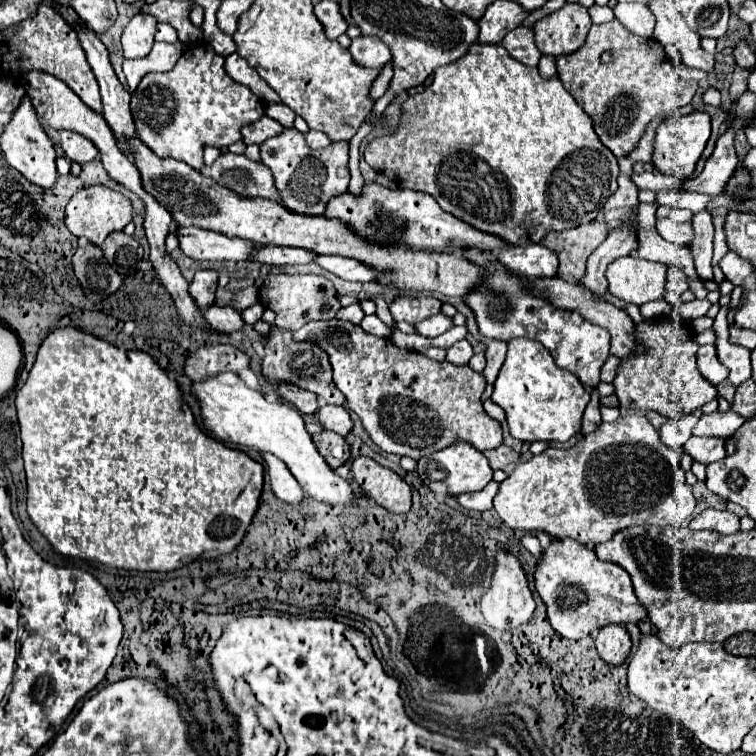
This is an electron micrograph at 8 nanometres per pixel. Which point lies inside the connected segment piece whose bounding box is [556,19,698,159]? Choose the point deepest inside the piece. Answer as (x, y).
(639, 85)

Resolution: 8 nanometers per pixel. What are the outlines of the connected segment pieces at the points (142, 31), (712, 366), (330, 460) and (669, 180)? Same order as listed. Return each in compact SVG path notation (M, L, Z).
M148 13L136 15L122 33L124 59L142 59L150 53L154 43L156 19Z
M700 345L696 359L698 359L698 369L702 377L712 385L718 385L728 377L728 369L718 361L714 345Z
M320 431L312 435L312 441L316 445L316 449L320 451L320 455L326 459L326 463L336 469L340 465L344 465L350 459L350 447L344 441L342 435L334 433L334 431Z
M658 169L650 171L650 173L632 173L632 183L638 189L650 189L650 191L660 191L660 189L676 189L678 181L670 175L662 175L658 173Z

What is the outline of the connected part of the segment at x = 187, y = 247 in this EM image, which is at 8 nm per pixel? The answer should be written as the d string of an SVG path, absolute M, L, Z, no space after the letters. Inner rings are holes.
M180 227L176 229L178 247L182 253L194 261L244 261L252 249L252 241L240 237L226 237L216 231L206 231L198 227Z

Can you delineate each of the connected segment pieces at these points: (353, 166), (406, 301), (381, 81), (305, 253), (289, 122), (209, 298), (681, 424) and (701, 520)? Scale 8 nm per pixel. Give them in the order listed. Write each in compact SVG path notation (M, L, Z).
M366 117L366 119L364 119L364 123L362 123L362 127L360 127L360 131L358 131L358 133L356 133L356 135L354 135L350 140L348 165L351 179L348 190L354 195L359 195L364 186L364 179L359 170L359 147L362 139L364 139L370 131L372 131L372 123L370 123L370 117Z
M396 297L390 305L390 313L394 321L406 321L406 323L418 323L430 315L440 313L442 303L434 297Z
M392 59L383 68L384 71L380 73L372 85L370 96L372 99L377 100L382 97L387 91L390 81L393 76Z
M258 245L258 253L250 257L250 261L266 263L266 265L290 265L290 263L310 263L316 253L298 247L276 247L276 245Z
M264 103L264 115L278 121L282 127L292 127L296 113L288 105L276 105L276 103Z
M196 271L194 281L190 283L190 295L196 301L196 305L206 311L214 303L218 273L216 271Z
M692 413L692 415L686 415L678 421L666 421L658 433L660 433L660 439L670 445L672 449L682 449L684 443L692 437L692 427L696 425L698 417Z
M706 509L696 519L692 519L688 527L692 531L710 529L710 531L718 531L722 535L730 535L730 533L738 533L740 531L740 517L734 515L734 513L730 513L730 511Z

